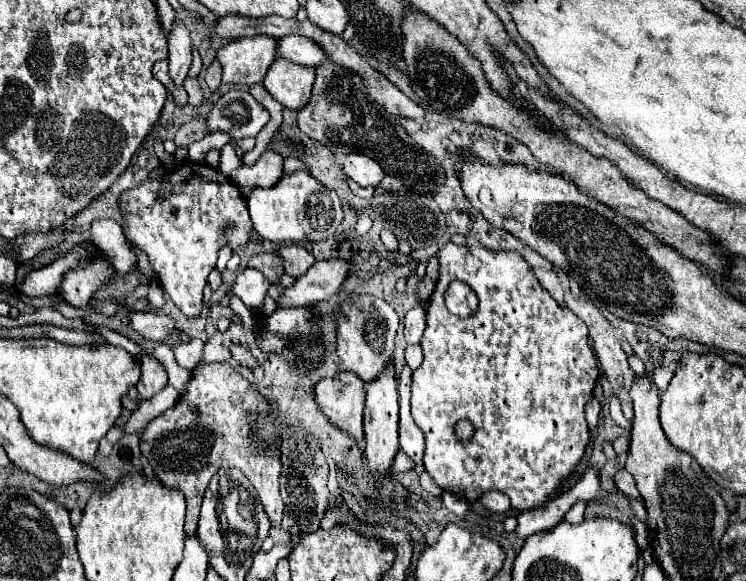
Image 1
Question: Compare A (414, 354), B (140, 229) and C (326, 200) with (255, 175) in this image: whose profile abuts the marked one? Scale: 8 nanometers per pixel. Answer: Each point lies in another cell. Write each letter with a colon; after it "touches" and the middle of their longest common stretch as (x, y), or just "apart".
A: apart
B: touches (236, 186)
C: touches (265, 187)

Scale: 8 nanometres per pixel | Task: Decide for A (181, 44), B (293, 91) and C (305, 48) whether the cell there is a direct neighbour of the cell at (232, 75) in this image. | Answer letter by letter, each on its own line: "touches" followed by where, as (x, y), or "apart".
A: apart
B: touches (268, 69)
C: touches (276, 48)

